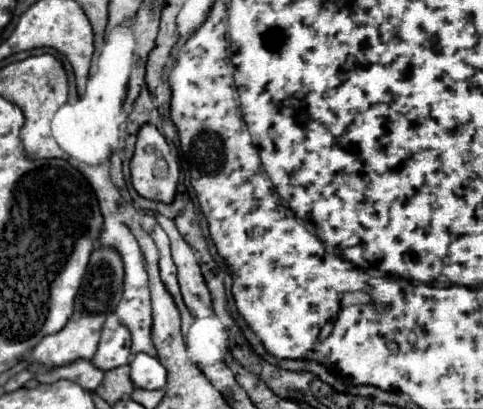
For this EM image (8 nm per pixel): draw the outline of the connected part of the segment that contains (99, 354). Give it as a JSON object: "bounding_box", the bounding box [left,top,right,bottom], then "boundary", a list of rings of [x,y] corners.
{"bounding_box":[92,326,132,372],"boundary":[[[118,326],[116,330],[102,330],[102,338],[98,342],[98,350],[92,358],[92,364],[102,372],[124,366],[132,360],[130,352],[130,334],[126,326]]]}

